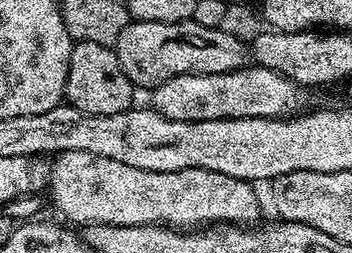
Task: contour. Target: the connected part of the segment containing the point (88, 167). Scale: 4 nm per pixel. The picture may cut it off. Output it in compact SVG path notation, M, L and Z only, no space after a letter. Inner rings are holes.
M66 151L59 154L51 162L48 175L48 189L52 193L52 201L60 208L60 213L64 217L69 217L72 221L77 221L80 227L87 225L166 225L181 231L196 231L201 227L215 227L221 223L225 225L243 225L245 227L256 223L260 217L260 201L256 198L256 193L251 184L242 179L234 179L230 175L218 175L218 171L206 171L205 169L187 169L186 171L142 171L138 167L126 167L126 163L118 163L114 159L105 157L95 157L86 151Z

